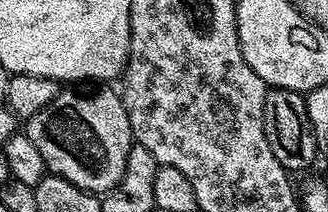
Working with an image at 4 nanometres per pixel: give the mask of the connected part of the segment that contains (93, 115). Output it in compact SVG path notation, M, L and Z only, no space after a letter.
M101 85L98 91L93 91L90 95L80 95L77 89L58 90L55 101L39 113L35 113L24 124L24 134L31 137L32 143L39 148L39 153L43 156L45 170L50 175L58 175L71 185L79 185L79 189L92 191L94 193L104 193L110 191L112 187L123 177L123 169L127 165L127 153L135 146L131 121L127 117L127 109L123 105L120 94L113 91L112 86Z

